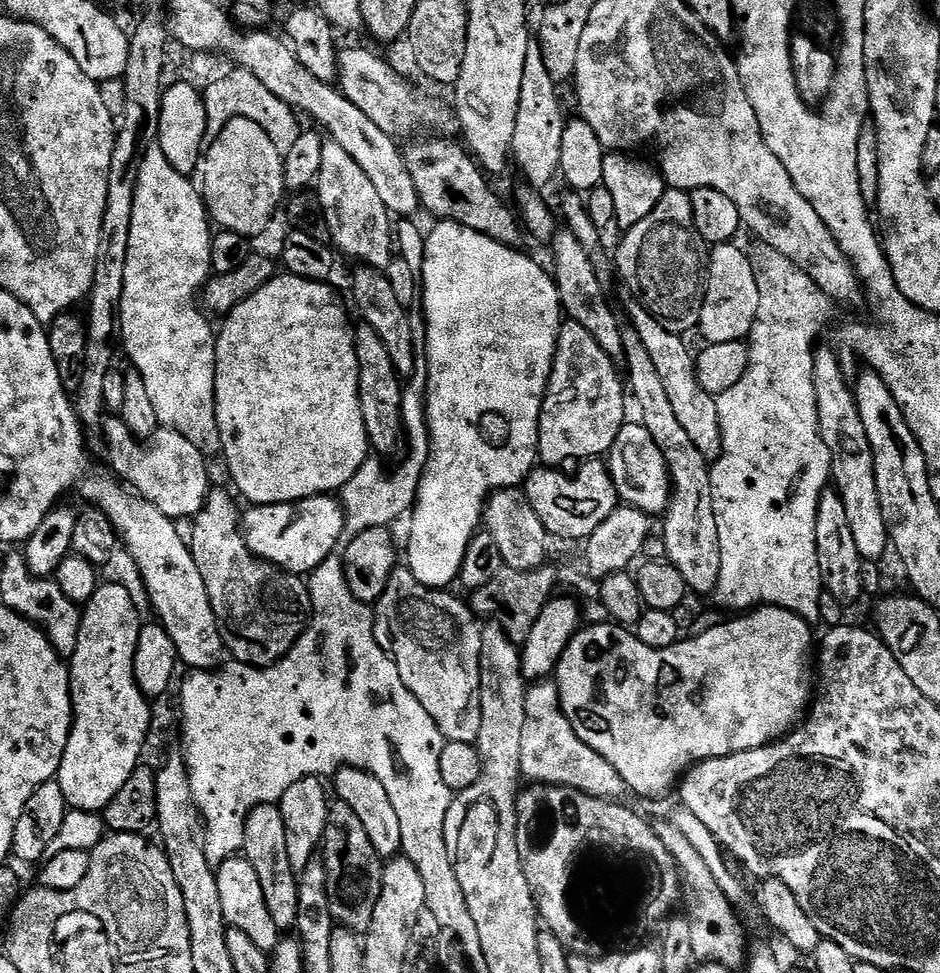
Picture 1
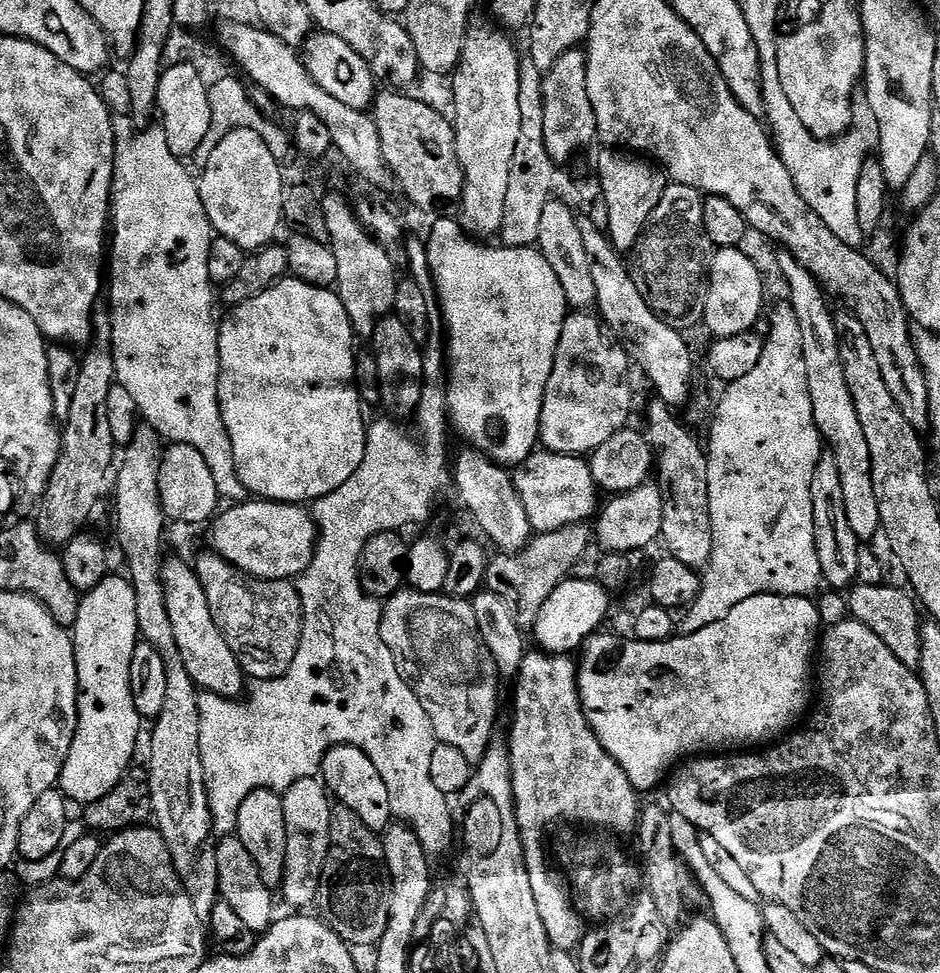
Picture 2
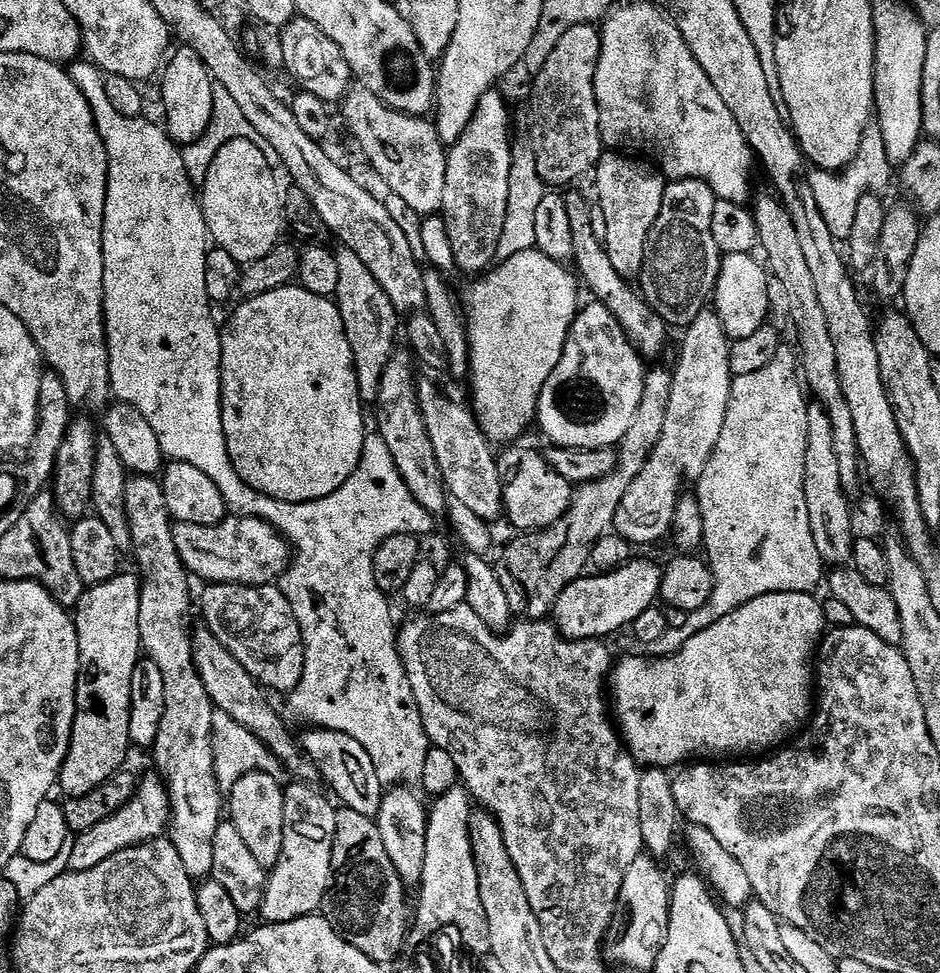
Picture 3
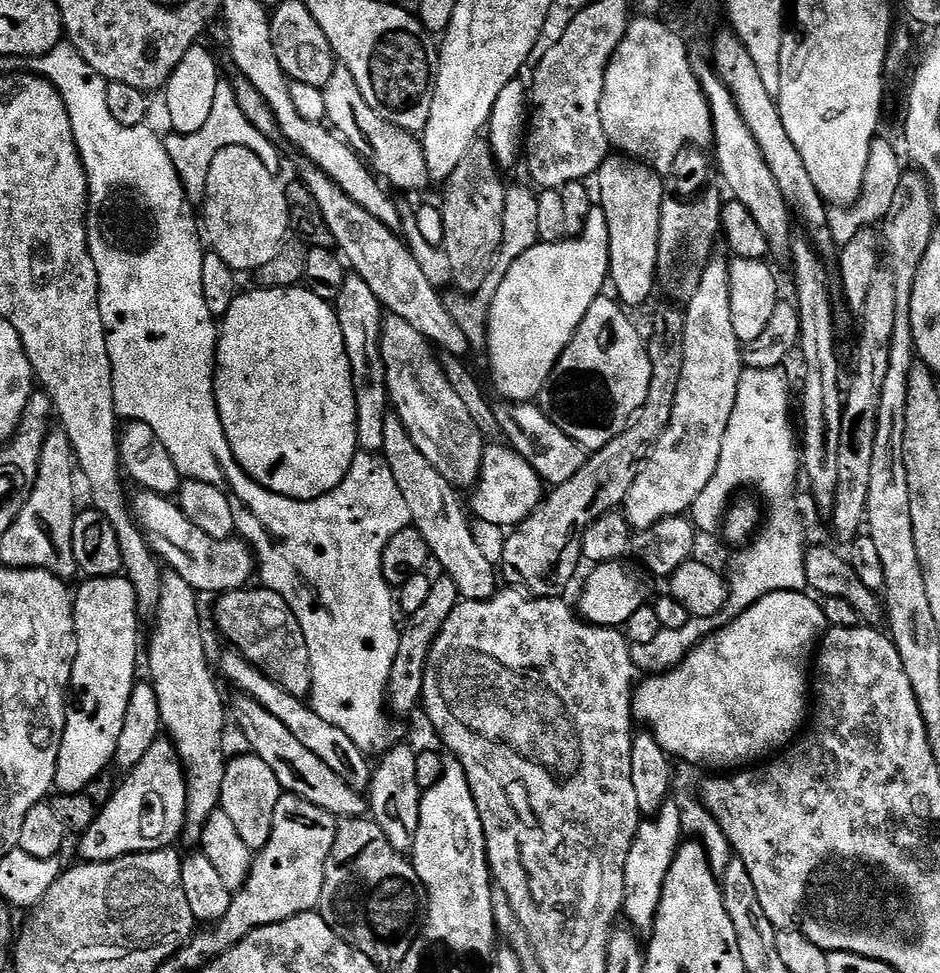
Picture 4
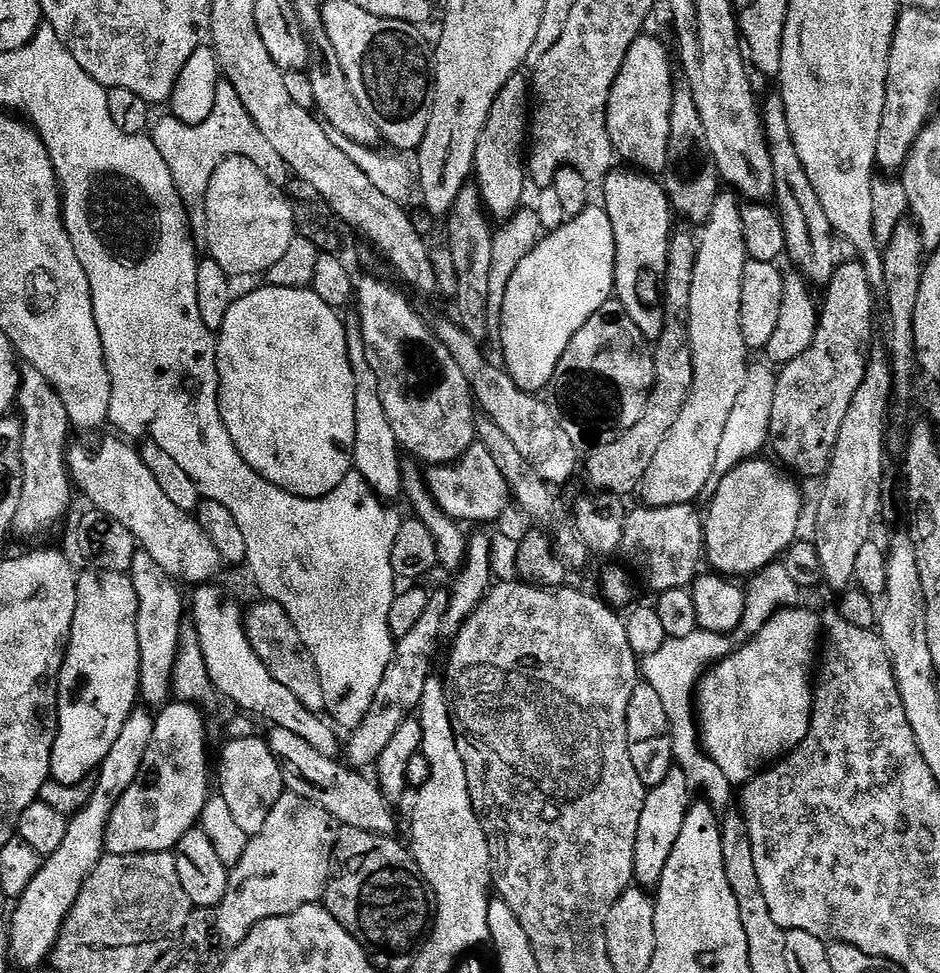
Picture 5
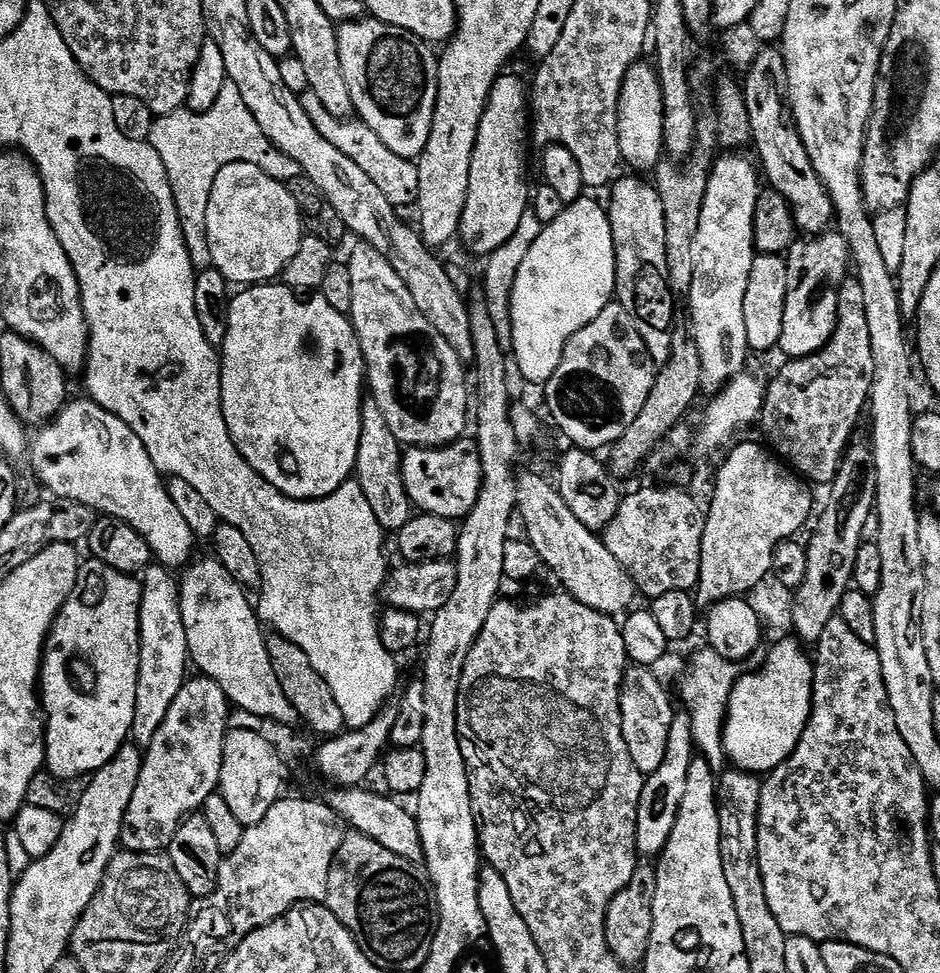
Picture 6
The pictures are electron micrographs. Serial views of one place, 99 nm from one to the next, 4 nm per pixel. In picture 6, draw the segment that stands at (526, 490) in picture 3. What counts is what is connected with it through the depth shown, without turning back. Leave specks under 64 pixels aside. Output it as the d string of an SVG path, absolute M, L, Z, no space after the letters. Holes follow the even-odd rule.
M461 438L444 448L409 447L403 453L400 469L406 494L420 512L460 522L474 502L478 502L482 486L482 462L478 458L475 439Z

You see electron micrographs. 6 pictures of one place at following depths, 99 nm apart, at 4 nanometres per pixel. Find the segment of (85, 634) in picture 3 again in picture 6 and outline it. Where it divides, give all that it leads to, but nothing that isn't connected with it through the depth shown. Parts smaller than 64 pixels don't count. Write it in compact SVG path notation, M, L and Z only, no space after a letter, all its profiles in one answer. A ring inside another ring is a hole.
M91 558L85 559L81 563L78 582L74 586L70 598L66 598L66 602L60 608L60 613L56 615L56 620L52 623L48 640L44 643L44 659L40 662L38 691L44 717L44 758L47 771L51 772L53 776L66 778L67 780L73 780L75 776L88 776L102 766L106 766L106 762L110 762L110 758L114 758L114 754L118 754L118 750L122 745L129 743L132 734L132 723L134 722L134 702L138 694L141 602L142 590L140 589L139 579L135 575L119 572Z

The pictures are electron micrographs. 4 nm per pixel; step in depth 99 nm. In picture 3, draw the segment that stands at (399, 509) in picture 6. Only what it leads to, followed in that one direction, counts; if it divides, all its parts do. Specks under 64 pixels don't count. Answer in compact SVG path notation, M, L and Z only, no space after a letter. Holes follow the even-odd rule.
M341 247L335 253L338 262L338 288L334 295L342 322L346 326L346 338L350 338L350 350L354 354L354 366L358 374L360 399L365 405L375 405L379 394L379 383L386 371L386 364L394 351L392 343L396 340L396 331L401 331L402 316L382 290L378 278L370 274L366 262L358 258L354 250Z

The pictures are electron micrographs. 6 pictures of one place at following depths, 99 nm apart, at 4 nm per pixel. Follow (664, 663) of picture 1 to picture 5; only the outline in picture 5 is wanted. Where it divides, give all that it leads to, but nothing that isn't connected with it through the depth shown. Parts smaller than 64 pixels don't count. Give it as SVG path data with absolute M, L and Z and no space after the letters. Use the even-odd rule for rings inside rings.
M807 606L782 608L758 635L705 673L696 695L700 741L734 786L747 784L806 738L812 721L814 661L821 644L822 624L820 628L819 618Z

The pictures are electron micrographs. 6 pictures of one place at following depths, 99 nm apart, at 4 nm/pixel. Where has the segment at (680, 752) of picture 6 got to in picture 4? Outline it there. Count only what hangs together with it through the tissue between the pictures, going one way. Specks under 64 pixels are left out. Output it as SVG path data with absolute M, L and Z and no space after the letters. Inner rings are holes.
M669 798L655 816L641 819L640 828L630 846L630 854L626 854L626 878L624 879L623 915L628 916L627 923L637 933L651 933L656 926L656 915L658 906L662 902L666 874L674 862L683 836L680 807L676 805L675 799Z

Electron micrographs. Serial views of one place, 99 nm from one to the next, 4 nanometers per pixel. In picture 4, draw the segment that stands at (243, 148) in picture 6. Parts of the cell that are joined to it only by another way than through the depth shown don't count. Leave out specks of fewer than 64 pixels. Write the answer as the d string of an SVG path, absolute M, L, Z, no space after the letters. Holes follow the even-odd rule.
M222 78L218 82L218 94L214 94L214 110L210 110L210 118L206 118L206 126L202 130L194 130L194 134L182 134L172 132L163 137L166 146L166 154L170 154L170 162L174 162L174 170L178 170L178 178L182 182L184 191L188 194L188 199L193 202L203 201L206 190L206 178L210 174L210 162L214 162L214 154L218 150L226 150L226 146L246 146L252 148L262 162L266 162L266 170L279 173L280 152L272 145L273 141L266 134L262 134L242 114L242 106L238 106L236 89L233 81Z

